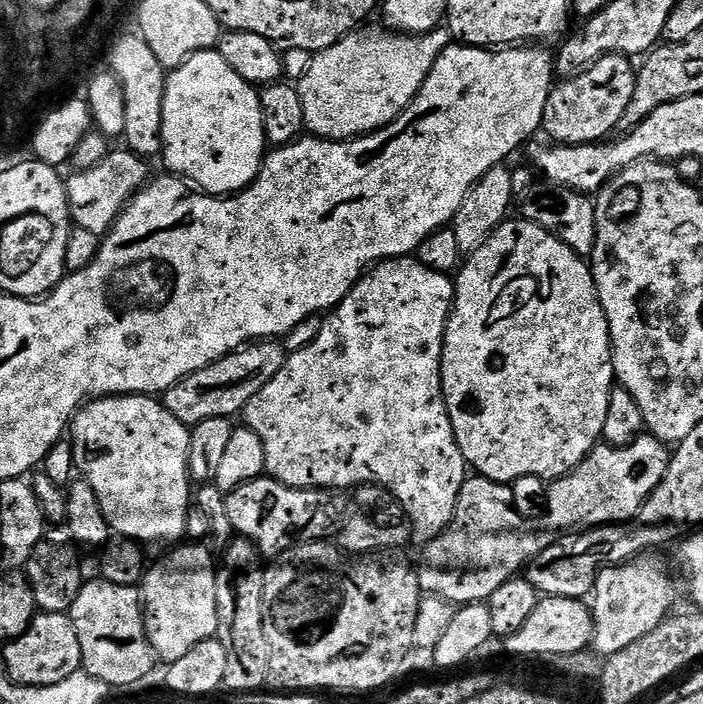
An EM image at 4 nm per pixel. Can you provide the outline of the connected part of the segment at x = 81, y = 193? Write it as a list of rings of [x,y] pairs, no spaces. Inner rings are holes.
[[[127,150],[109,151],[107,158],[98,162],[90,170],[73,171],[66,180],[68,190],[68,210],[72,214],[75,227],[85,228],[103,237],[112,229],[112,224],[124,213],[124,207],[136,193],[148,183],[149,161],[143,156],[135,156]]]

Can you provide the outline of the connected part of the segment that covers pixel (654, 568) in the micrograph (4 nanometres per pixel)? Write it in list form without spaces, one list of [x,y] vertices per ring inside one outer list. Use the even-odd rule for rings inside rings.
[[[645,554],[627,564],[601,570],[592,591],[594,602],[591,610],[595,630],[591,645],[595,653],[605,657],[621,653],[663,624],[671,613],[674,586],[668,577],[667,566],[656,556],[659,555]]]

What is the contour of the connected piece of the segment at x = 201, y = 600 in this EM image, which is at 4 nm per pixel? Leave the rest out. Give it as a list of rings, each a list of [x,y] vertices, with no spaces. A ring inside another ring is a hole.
[[[184,542],[169,552],[172,553],[145,571],[139,585],[144,606],[144,634],[153,656],[165,665],[190,654],[198,642],[213,639],[218,626],[214,598],[218,564],[214,556],[200,542]]]

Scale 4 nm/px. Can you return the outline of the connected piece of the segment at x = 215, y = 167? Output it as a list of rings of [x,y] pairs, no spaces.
[[[216,50],[194,54],[180,68],[171,69],[167,77],[162,102],[162,160],[168,163],[167,171],[185,181],[193,180],[200,187],[197,189],[209,196],[226,197],[247,188],[259,174],[266,155],[260,92],[234,74],[226,58],[222,58]]]

